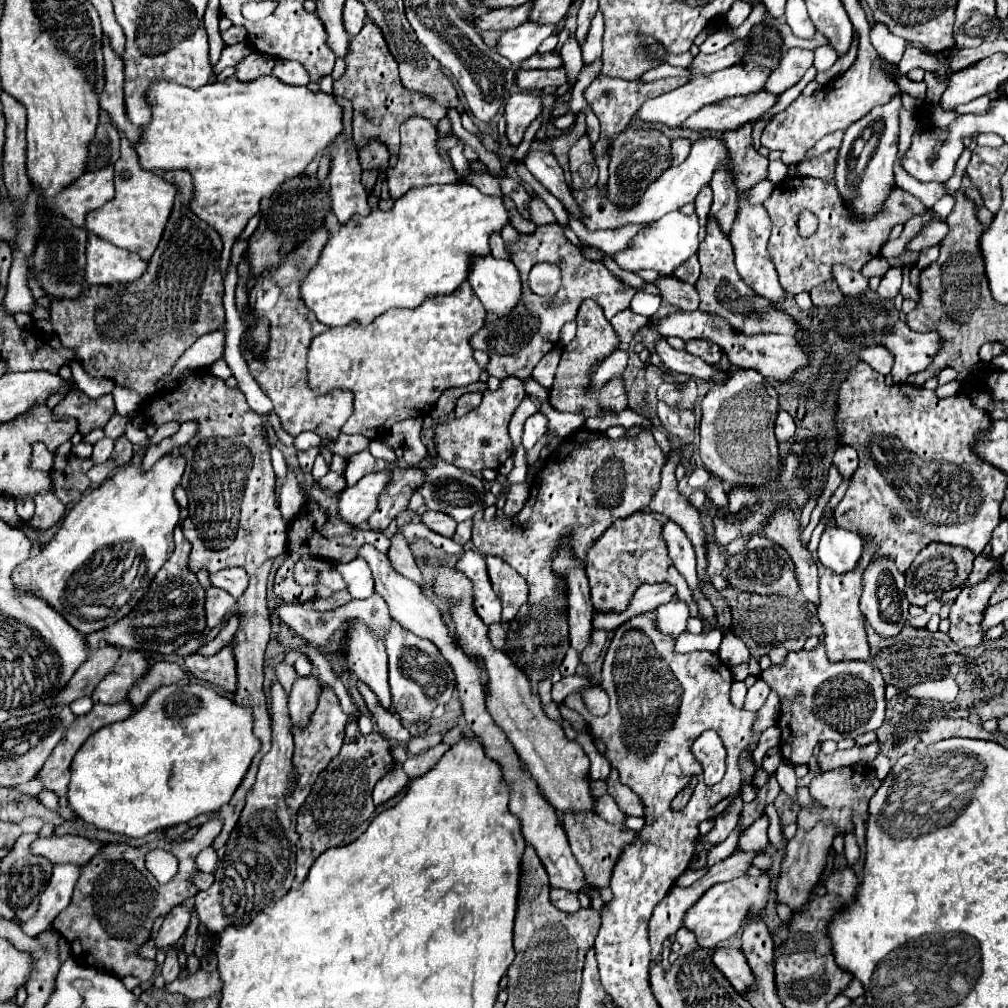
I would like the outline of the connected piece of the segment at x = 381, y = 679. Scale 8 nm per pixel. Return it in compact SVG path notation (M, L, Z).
M352 620L344 648L348 668L356 674L358 680L366 682L380 700L380 704L390 710L392 694L388 684L388 656L384 642L376 640L364 624Z

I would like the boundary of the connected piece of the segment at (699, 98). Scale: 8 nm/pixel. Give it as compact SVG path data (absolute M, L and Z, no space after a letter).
M732 66L720 72L712 72L708 76L700 76L696 80L690 80L688 86L676 88L664 96L652 98L648 102L642 104L642 108L634 114L632 120L640 120L640 122L648 122L648 124L666 124L666 126L678 126L680 122L684 122L692 112L700 110L702 106L714 104L718 100L724 100L728 96L740 96L740 94L752 94L758 92L764 86L764 80L768 78L768 70L762 68L754 68L750 72L746 72L742 66Z

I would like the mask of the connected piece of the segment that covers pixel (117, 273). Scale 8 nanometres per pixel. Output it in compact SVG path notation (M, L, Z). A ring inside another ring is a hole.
M94 234L88 236L86 244L86 268L84 280L88 284L114 284L114 282L132 282L144 274L144 262L136 252L118 248Z

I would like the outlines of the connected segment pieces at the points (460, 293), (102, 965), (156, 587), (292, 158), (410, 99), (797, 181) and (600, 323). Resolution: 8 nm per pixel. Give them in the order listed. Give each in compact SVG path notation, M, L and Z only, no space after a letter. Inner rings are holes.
M464 280L448 296L430 296L414 310L388 310L364 328L356 328L356 324L352 324L352 328L330 328L310 342L308 382L318 390L318 394L328 394L332 390L352 392L354 410L348 422L340 428L342 434L362 434L370 440L382 438L392 424L404 418L422 416L438 402L444 390L478 382L482 368L474 360L474 350L468 340L478 328L484 326L484 314L484 306L472 292L470 284Z
M212 818L204 822L196 830L196 834L182 844L170 844L164 838L136 848L114 842L102 844L100 852L80 868L70 906L62 910L52 922L52 928L68 940L76 962L100 970L110 970L120 978L132 974L142 982L148 980L154 974L156 964L154 960L142 960L136 950L148 940L152 924L160 914L170 912L174 906L184 904L196 896L198 888L190 882L190 876L198 872L194 858L200 850L212 844L220 830L222 820ZM154 848L164 848L172 852L180 862L178 874L168 884L158 884L144 866L144 856Z
M188 509L180 511L180 519L176 526L176 548L170 560L158 570L154 576L150 588L146 594L138 600L138 604L132 608L130 614L126 614L122 620L116 624L102 628L98 632L92 632L84 636L88 650L96 650L100 642L106 642L110 646L116 646L120 650L138 650L144 654L170 654L174 652L174 642L182 636L200 636L204 634L206 628L206 610L204 610L204 598L206 598L206 588L198 584L196 574L188 568L188 554L192 550L192 544L184 538L181 523L188 516Z
M260 76L252 82L226 78L224 82L208 82L196 90L172 80L158 80L150 84L146 100L152 118L148 126L142 128L138 144L134 144L140 166L152 172L188 170L192 174L194 194L190 210L222 236L222 272L230 260L232 244L238 240L248 220L258 212L260 200L270 196L286 178L298 176L342 132L342 108L332 94L314 94L306 86L288 86L274 76Z
M372 20L364 24L362 32L356 38L352 38L352 48L346 64L346 72L340 80L334 82L334 94L344 96L354 104L354 142L358 148L362 148L370 138L378 138L388 144L388 150L392 154L396 154L400 150L398 130L404 124L404 120L412 116L422 116L432 120L434 126L438 126L438 122L446 118L446 108L442 108L434 100L428 100L428 96L422 98L402 88L398 76L398 63L386 46L382 30Z
M786 178L774 186L770 198L764 202L764 208L772 220L772 236L768 242L768 254L776 266L780 286L788 294L810 292L814 286L832 280L832 264L844 264L852 270L860 270L866 262L880 254L882 244L888 240L890 230L898 222L908 222L912 216L924 214L928 208L920 202L920 198L910 192L896 188L888 198L888 208L880 216L874 216L868 222L856 222L852 214L842 206L840 194L836 192L834 180L824 184L816 178ZM800 210L812 210L820 224L818 230L810 238L802 238L798 234L798 214Z
M586 300L580 306L576 324L578 324L576 338L562 350L562 360L556 372L556 380L550 390L550 404L558 411L582 414L584 418L594 418L600 416L602 412L622 412L624 408L628 408L622 376L610 378L598 392L590 390L590 376L588 376L598 362L602 362L604 358L608 358L618 350L620 344L618 334L614 332L612 324L606 320L602 308L594 300Z

